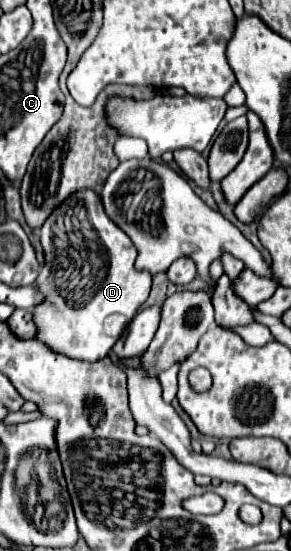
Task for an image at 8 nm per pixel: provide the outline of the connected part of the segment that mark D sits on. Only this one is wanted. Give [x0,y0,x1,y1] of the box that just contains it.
[32,192,152,362]

